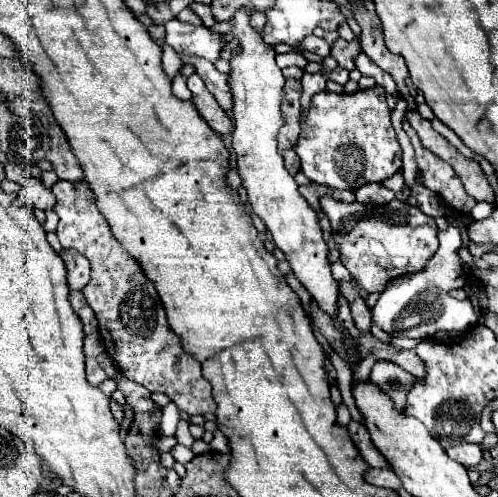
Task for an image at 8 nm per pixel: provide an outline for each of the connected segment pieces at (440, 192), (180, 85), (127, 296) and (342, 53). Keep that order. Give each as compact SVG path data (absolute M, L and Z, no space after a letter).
M403 120L403 130L407 132L407 136L415 148L415 158L417 158L419 170L423 174L423 186L427 186L437 196L441 196L459 214L469 214L477 202L465 192L455 170L445 160L441 160L439 156L435 156L433 152L425 150L419 144L419 136L407 120Z
M181 72L175 74L175 78L173 78L173 94L175 94L177 98L181 98L181 100L191 100L191 92L189 92L185 80L187 80L187 78L185 78Z
M59 180L53 186L53 194L57 198L57 204L55 204L53 210L59 216L57 236L59 236L61 246L79 250L91 262L91 282L85 286L83 296L85 296L87 304L91 306L91 310L95 312L103 346L105 346L107 354L115 360L119 372L123 372L129 380L145 386L151 392L163 392L163 394L171 396L171 400L179 406L179 410L189 414L189 416L215 412L217 406L213 402L209 382L201 376L201 364L197 364L197 360L193 356L183 352L179 336L175 336L175 332L167 324L167 316L165 316L165 310L161 306L161 300L157 296L157 290L155 290L153 282L149 282L141 274L141 266L113 238L113 234L109 230L109 224L105 222L105 218L99 214L97 206L95 206L95 198L89 192L89 186L85 186L85 182Z
M337 38L335 44L331 46L331 56L337 60L337 64L345 70L353 70L355 64L353 64L353 58L355 58L355 52L361 52L359 48L359 42L345 42L343 38Z

